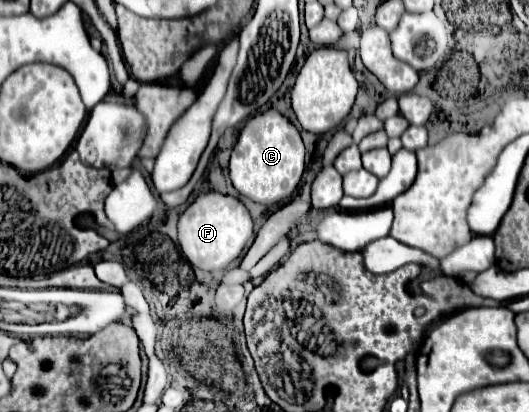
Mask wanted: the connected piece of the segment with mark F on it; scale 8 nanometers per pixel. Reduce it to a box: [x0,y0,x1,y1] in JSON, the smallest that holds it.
[179,193,253,271]

